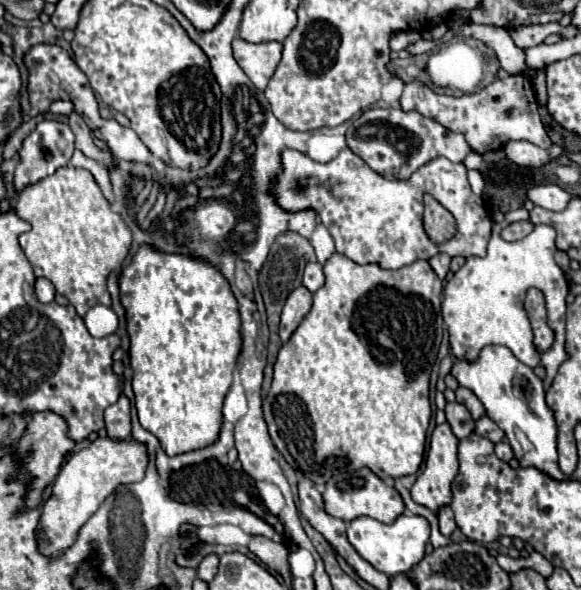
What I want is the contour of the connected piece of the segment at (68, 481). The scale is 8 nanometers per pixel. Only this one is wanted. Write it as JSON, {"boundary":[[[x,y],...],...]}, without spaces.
{"boundary":[[[96,438],[88,448],[78,454],[70,454],[70,460],[62,466],[56,476],[52,498],[44,504],[40,522],[40,552],[46,556],[60,556],[76,540],[80,526],[98,510],[106,496],[114,492],[118,484],[130,484],[144,478],[148,466],[146,444],[124,438],[124,442],[114,438]]]}

